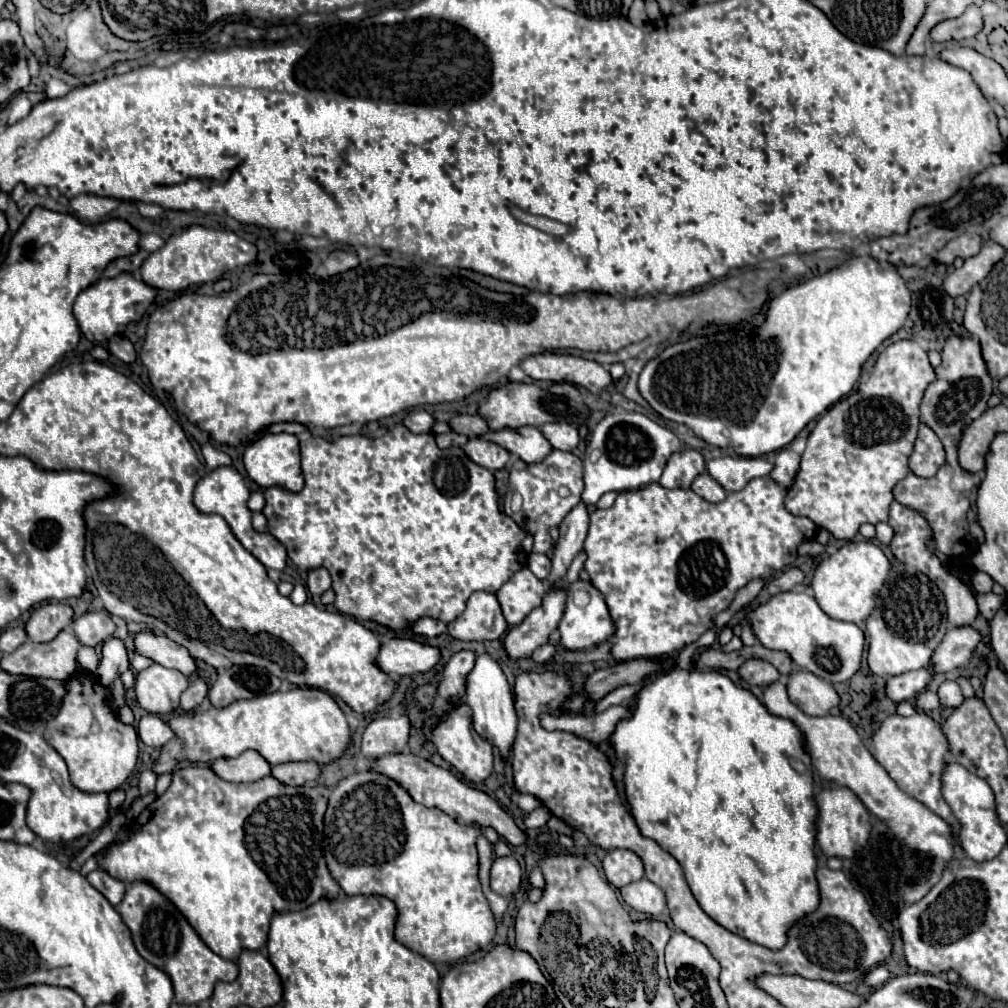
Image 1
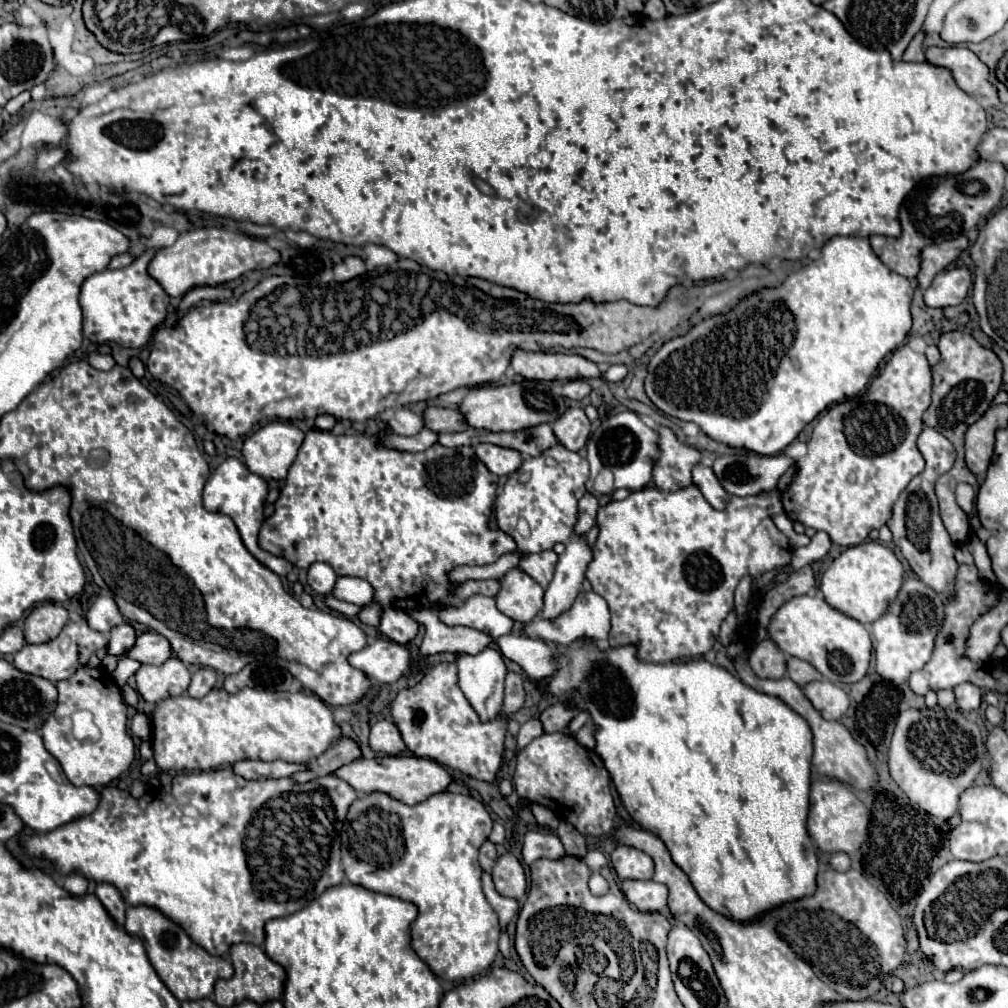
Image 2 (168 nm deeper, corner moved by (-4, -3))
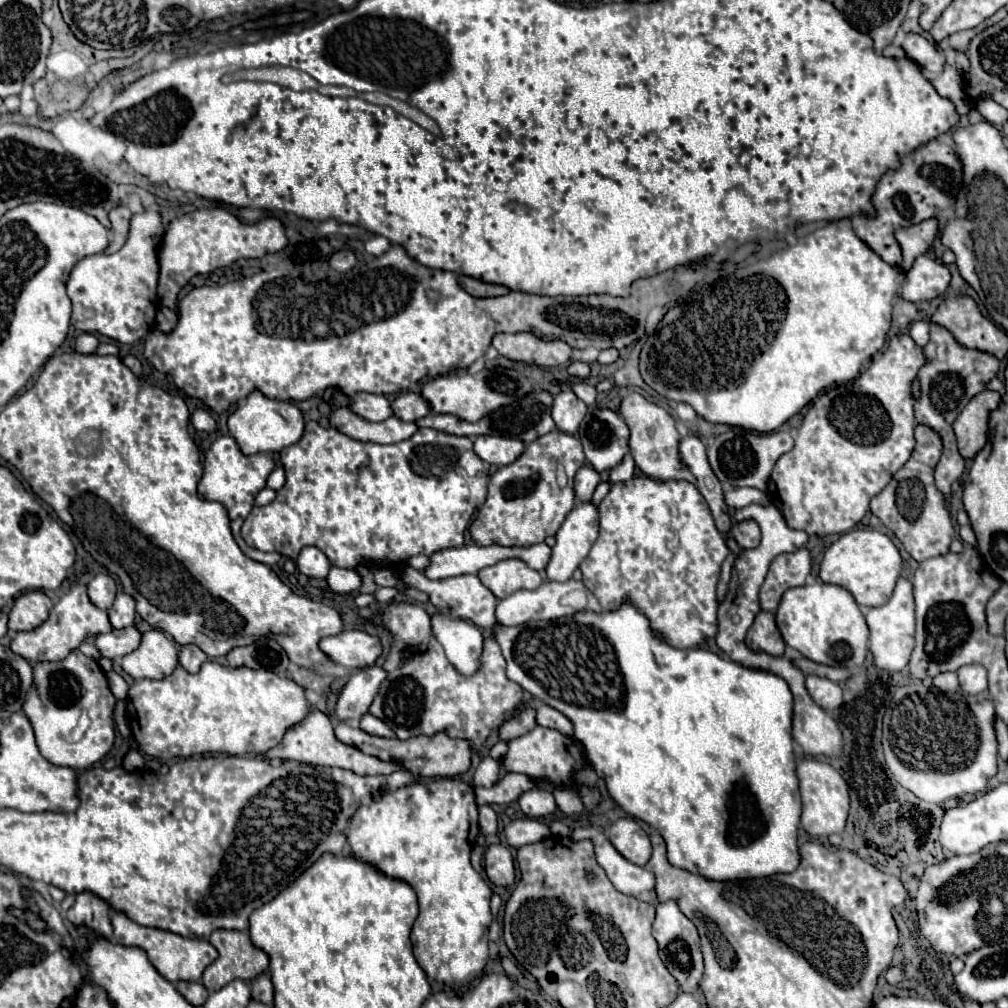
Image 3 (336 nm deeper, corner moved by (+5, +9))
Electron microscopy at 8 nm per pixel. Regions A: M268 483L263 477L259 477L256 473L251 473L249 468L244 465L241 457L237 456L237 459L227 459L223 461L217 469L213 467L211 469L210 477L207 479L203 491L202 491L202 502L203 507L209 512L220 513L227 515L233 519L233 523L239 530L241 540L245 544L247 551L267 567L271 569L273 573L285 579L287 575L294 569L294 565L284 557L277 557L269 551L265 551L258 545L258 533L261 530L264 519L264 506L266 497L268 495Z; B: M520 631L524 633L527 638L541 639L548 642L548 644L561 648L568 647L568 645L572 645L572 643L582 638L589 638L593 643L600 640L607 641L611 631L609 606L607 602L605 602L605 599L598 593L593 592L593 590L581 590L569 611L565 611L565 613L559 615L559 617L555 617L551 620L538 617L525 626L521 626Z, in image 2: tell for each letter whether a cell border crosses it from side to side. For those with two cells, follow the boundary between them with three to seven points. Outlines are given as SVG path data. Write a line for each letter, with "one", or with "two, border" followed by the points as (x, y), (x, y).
A: one
B: one

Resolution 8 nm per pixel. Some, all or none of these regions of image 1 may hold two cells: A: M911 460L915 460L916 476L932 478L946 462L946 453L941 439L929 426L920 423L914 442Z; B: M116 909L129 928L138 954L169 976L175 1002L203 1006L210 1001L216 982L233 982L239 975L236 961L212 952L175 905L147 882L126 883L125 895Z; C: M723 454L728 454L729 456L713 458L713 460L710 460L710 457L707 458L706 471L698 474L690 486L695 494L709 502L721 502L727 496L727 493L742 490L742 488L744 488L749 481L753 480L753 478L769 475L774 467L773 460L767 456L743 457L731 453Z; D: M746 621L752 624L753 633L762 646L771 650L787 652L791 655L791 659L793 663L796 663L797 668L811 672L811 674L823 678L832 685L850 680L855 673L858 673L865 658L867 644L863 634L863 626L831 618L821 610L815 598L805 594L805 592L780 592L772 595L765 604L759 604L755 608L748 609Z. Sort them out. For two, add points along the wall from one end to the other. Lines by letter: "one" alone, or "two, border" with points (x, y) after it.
A: one
B: one
C: two, border (706, 470), (717, 482), (726, 493)
D: one

